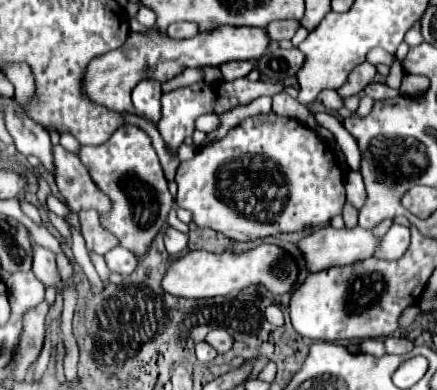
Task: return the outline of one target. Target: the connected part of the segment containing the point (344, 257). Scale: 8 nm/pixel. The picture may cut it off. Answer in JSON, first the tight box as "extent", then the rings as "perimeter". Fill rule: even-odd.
{"extent":[298,225,380,271],"perimeter":[[[326,225],[318,231],[314,231],[312,235],[304,237],[298,241],[304,257],[306,257],[306,265],[310,271],[322,271],[326,267],[334,267],[334,265],[350,265],[350,263],[356,263],[356,261],[362,261],[362,259],[368,259],[376,253],[378,245],[380,245],[380,239],[370,231],[370,229],[364,229],[360,225],[356,227],[342,227],[342,229],[334,229],[332,225]]]}

